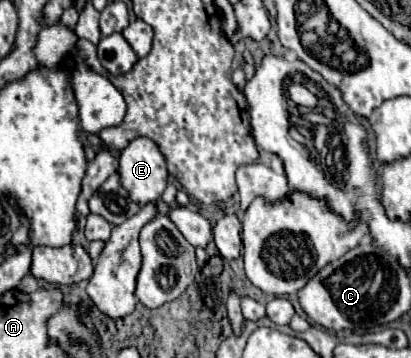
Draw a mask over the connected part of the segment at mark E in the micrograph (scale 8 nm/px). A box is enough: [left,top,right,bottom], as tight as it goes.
[121,138,167,206]

